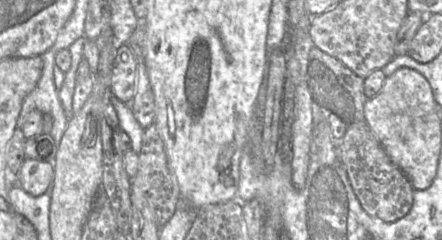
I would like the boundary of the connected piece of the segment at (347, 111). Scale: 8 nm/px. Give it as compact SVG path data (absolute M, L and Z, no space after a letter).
M313 46L309 51L307 82L314 103L335 113L347 124L365 121L364 79L354 73L337 58Z

